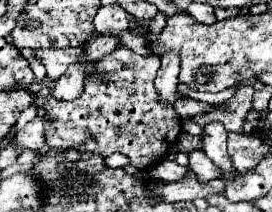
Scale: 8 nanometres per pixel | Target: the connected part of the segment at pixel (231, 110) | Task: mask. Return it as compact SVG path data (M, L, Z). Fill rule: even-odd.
M251 85L239 87L237 93L235 93L231 99L227 99L225 103L213 107L213 109L207 111L207 113L195 115L193 121L195 121L197 125L201 125L201 127L205 127L205 125L211 123L211 121L219 121L219 123L225 125L227 131L235 131L235 133L241 133L241 135L243 135L243 133L245 133L245 131L243 131L243 125L245 125L245 121L247 121L249 111L253 109L253 103L251 103L253 93L255 93L255 89L253 89Z

